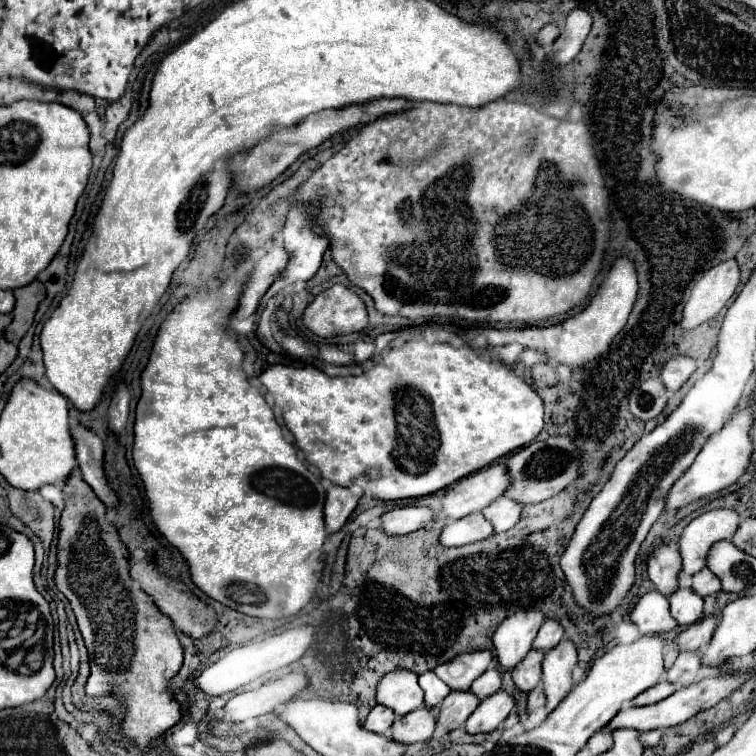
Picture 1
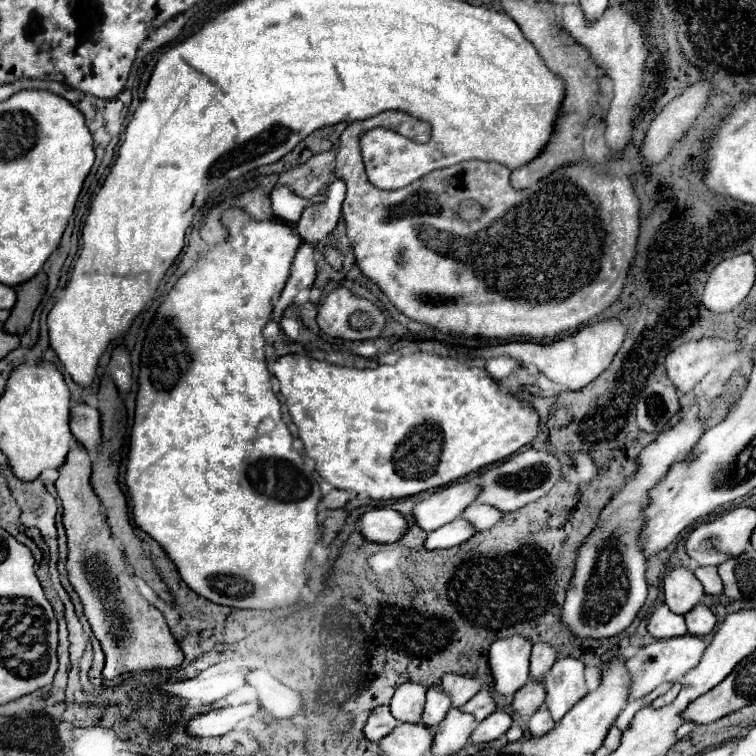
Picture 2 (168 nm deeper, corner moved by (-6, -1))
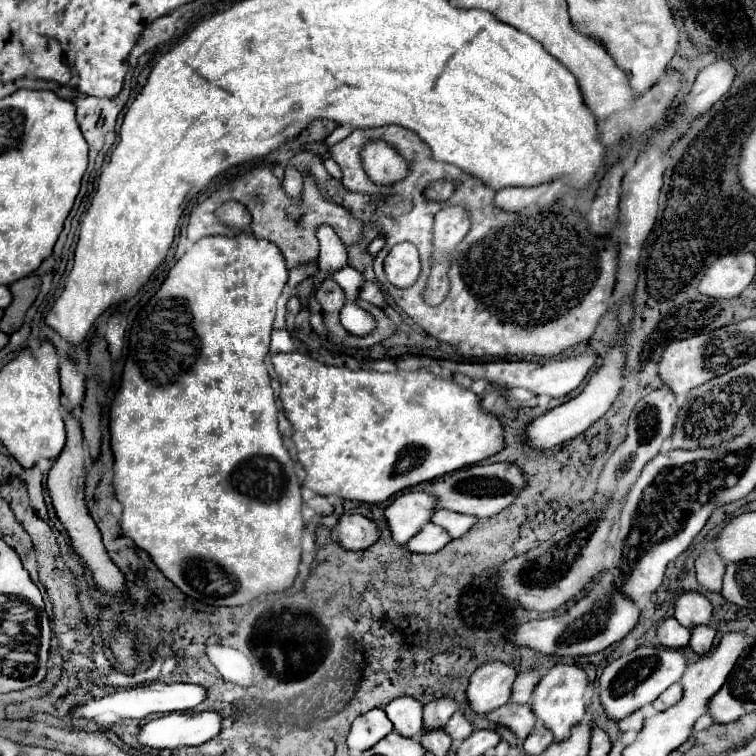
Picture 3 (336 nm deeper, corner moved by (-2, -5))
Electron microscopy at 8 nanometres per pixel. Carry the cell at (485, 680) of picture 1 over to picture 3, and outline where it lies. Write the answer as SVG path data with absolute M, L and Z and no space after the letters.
M456 712L456 714L448 720L448 724L444 726L444 730L452 736L452 740L462 742L464 738L468 738L468 736L472 734L474 724L466 718L466 714L464 714L464 712Z

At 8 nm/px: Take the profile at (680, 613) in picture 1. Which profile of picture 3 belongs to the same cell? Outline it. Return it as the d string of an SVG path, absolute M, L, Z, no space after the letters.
M696 626L690 632L692 632L692 636L690 636L690 648L696 654L706 654L712 648L712 644L714 644L716 630L712 626Z

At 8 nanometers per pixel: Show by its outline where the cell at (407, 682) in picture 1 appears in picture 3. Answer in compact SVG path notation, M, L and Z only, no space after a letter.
M400 696L392 700L386 708L388 720L394 724L394 732L402 736L416 736L422 732L422 702L410 696Z

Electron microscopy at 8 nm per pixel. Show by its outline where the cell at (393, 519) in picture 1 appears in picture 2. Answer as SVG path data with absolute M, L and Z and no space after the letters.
M378 508L362 514L358 520L360 534L374 544L386 544L396 542L408 528L406 518L390 508Z

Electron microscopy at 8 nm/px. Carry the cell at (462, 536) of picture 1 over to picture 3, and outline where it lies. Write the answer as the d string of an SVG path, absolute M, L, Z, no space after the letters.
M426 524L426 526L406 544L406 548L408 548L410 552L416 552L416 554L432 554L432 552L442 550L450 540L452 540L450 534L448 534L442 526Z

